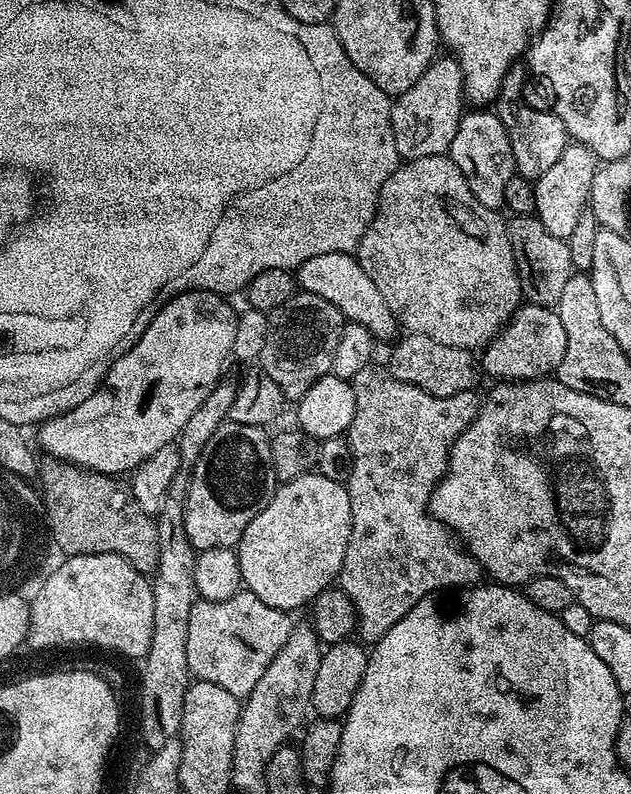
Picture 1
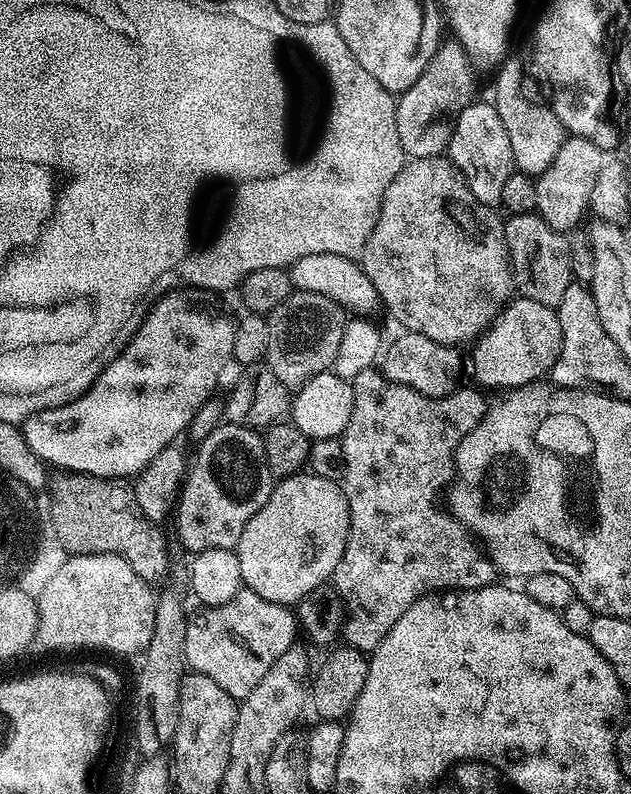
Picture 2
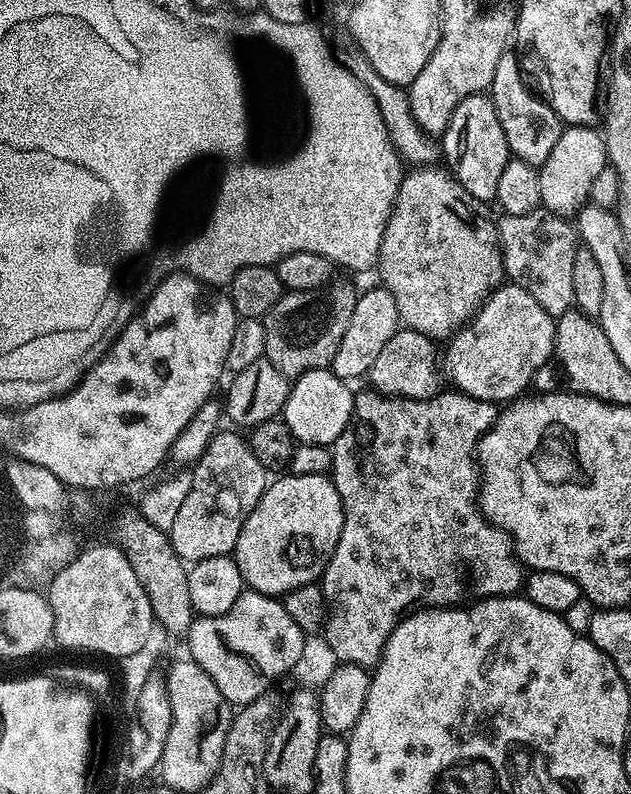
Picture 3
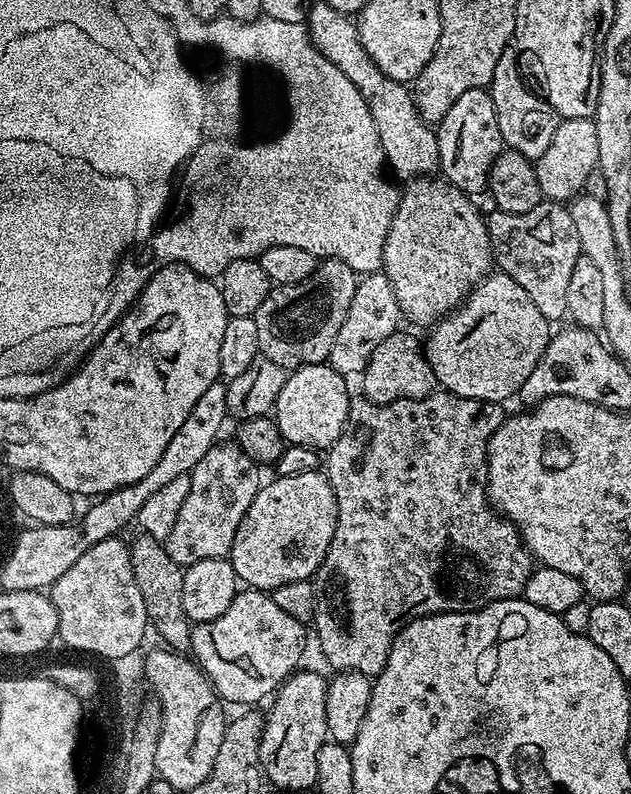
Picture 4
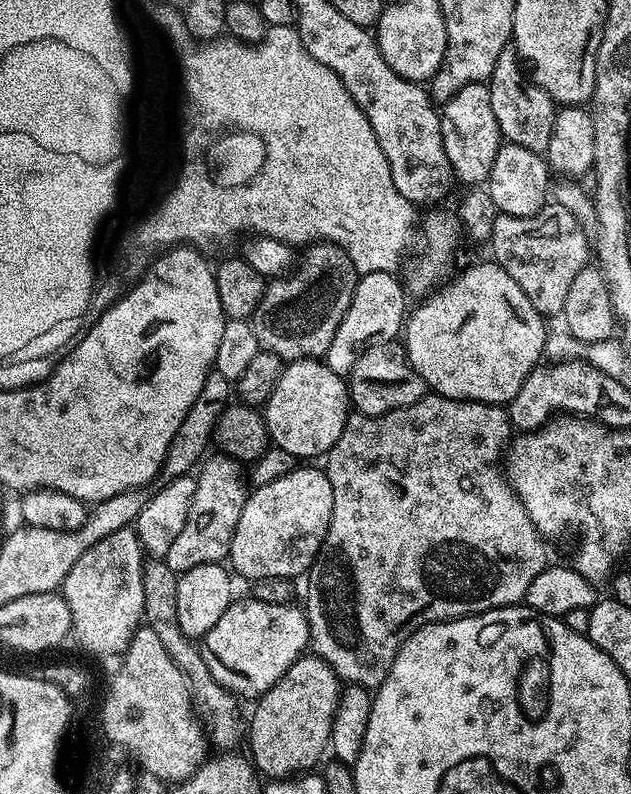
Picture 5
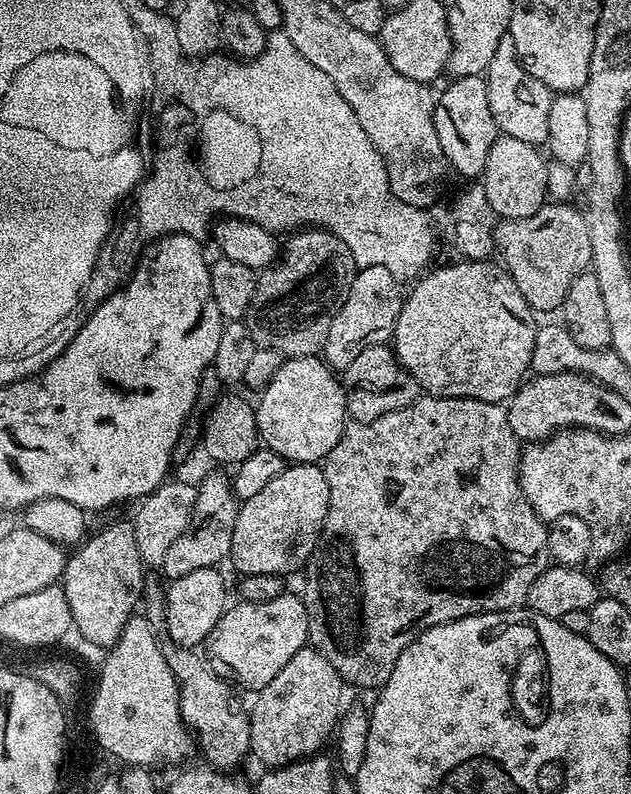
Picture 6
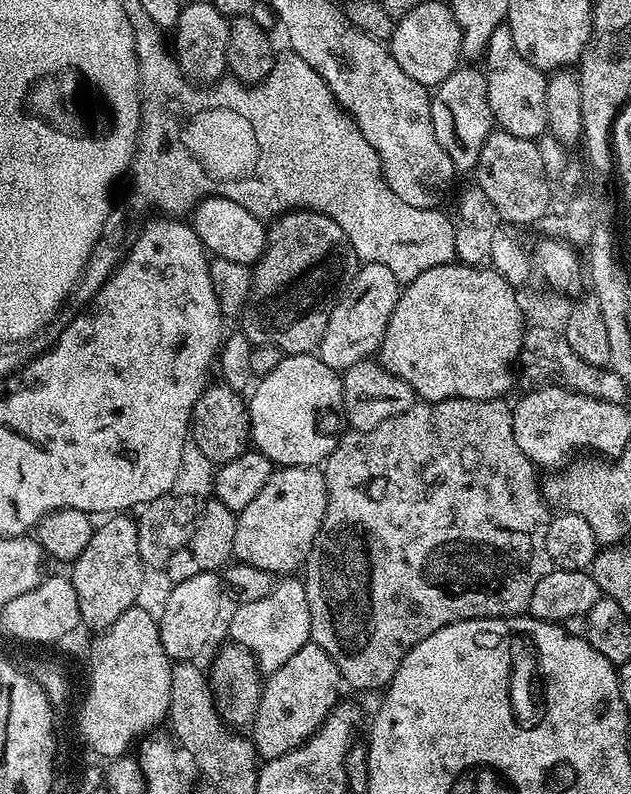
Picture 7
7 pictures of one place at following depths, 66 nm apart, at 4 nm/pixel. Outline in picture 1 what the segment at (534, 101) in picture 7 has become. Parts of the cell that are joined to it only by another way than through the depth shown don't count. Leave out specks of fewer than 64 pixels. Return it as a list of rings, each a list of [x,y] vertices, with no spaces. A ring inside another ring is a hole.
[[[517,62],[512,65],[502,82],[500,95],[495,101],[494,108],[510,138],[510,150],[514,154],[517,173],[534,182],[539,176],[546,174],[546,170],[550,170],[550,166],[554,166],[554,162],[558,162],[562,150],[566,150],[566,146],[570,142],[570,137],[566,126],[562,126],[562,118],[558,118],[555,111],[549,110],[547,107],[545,107],[546,109],[535,108],[534,105],[527,104],[523,100],[524,72],[526,76],[526,68],[523,63]]]

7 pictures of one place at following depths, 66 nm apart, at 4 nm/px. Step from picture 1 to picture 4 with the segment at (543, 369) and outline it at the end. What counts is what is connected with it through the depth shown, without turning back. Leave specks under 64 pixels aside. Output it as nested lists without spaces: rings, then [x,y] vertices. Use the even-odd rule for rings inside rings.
[[[499,270],[493,271],[491,274],[484,277],[479,284],[473,288],[468,299],[448,316],[445,316],[439,324],[431,329],[432,332],[428,336],[428,341],[423,341],[422,347],[424,357],[428,359],[430,370],[434,374],[437,385],[445,392],[452,392],[455,396],[462,398],[474,398],[481,402],[505,402],[519,393],[520,387],[526,382],[526,378],[530,378],[530,374],[534,370],[534,366],[538,366],[538,362],[542,358],[542,354],[546,350],[550,339],[550,322],[542,314],[538,314],[538,306],[534,306],[534,302],[530,302],[530,298],[526,295],[526,290],[522,290],[522,286],[518,286],[518,282],[514,282],[514,278],[510,278],[506,273]]]

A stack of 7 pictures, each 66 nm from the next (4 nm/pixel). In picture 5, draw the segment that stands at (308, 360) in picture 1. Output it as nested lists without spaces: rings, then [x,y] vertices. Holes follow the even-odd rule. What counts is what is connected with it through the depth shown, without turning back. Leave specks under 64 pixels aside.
[[[317,242],[305,252],[308,253],[302,256],[291,274],[273,279],[265,287],[262,302],[258,302],[250,321],[261,349],[273,352],[277,358],[285,362],[314,360],[328,353],[330,342],[334,338],[334,330],[338,330],[338,322],[342,322],[350,306],[350,298],[354,294],[358,279],[354,262],[350,262],[350,258],[338,245]]]

